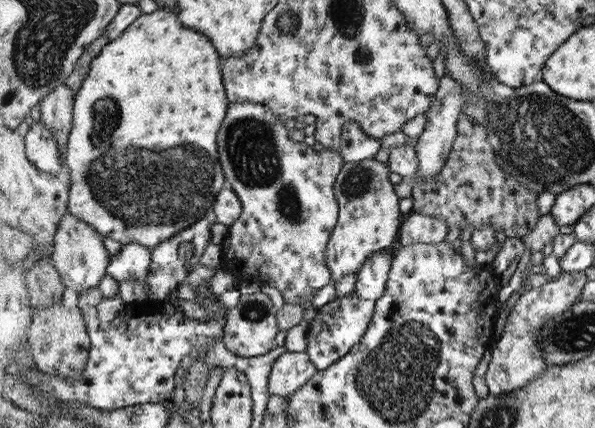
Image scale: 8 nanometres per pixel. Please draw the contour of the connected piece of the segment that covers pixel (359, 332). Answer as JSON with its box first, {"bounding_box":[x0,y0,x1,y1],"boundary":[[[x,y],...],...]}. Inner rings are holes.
{"bounding_box":[307,293,376,370],"boundary":[[[355,293],[337,298],[333,302],[317,309],[317,315],[310,323],[307,334],[307,352],[319,370],[335,365],[337,361],[349,354],[353,347],[359,345],[365,330],[371,325],[375,314],[376,302],[370,299],[361,299]],[[332,312],[335,316],[331,317]]]}

